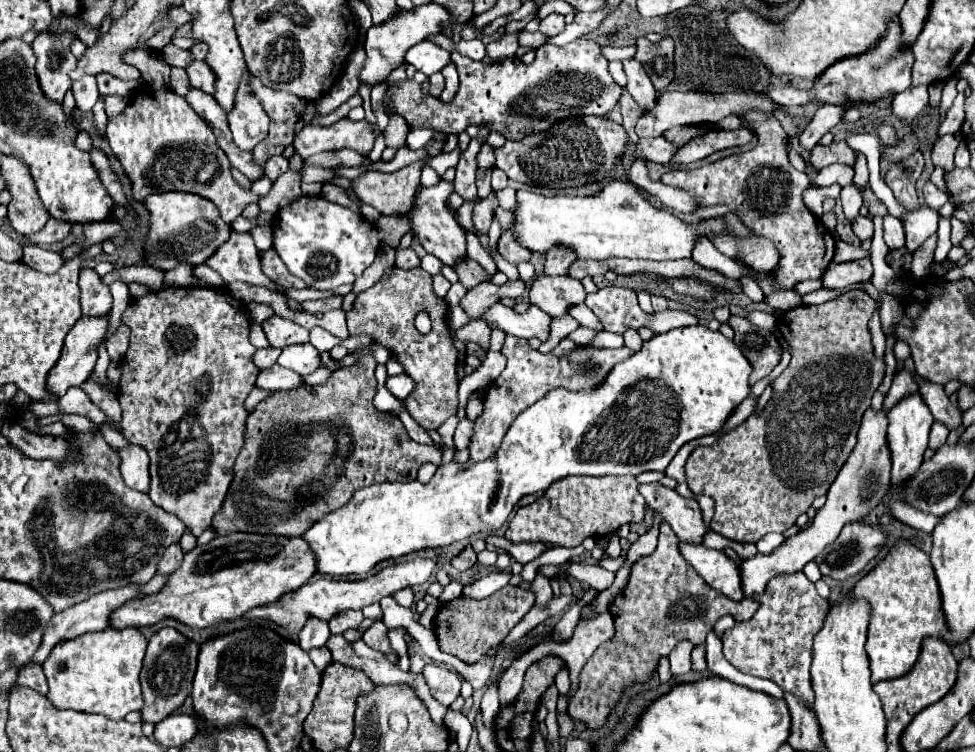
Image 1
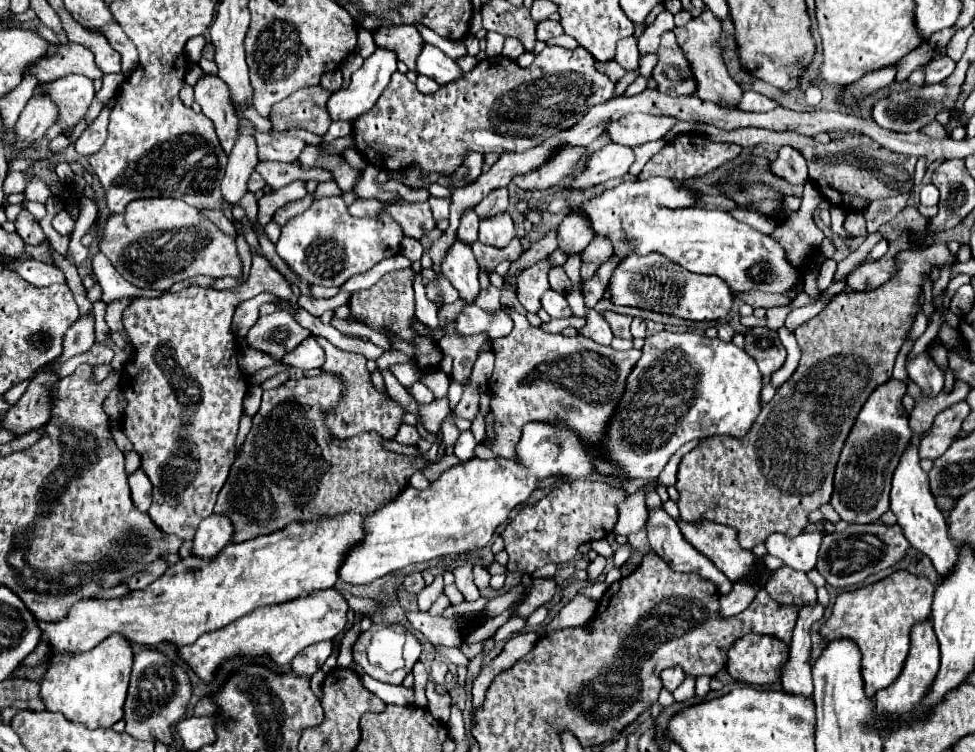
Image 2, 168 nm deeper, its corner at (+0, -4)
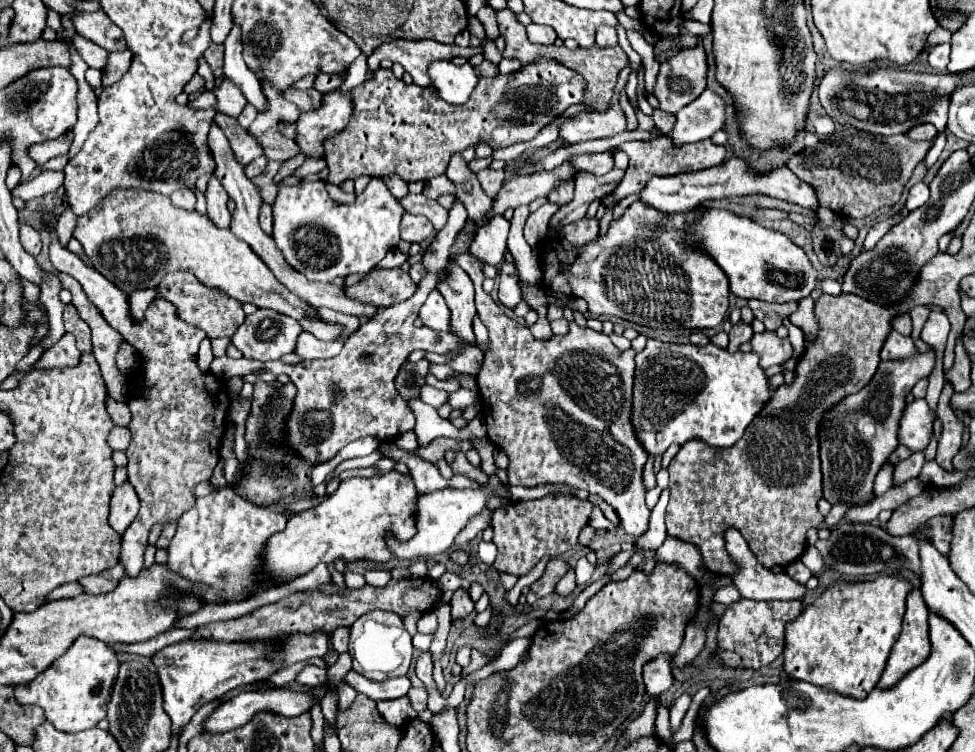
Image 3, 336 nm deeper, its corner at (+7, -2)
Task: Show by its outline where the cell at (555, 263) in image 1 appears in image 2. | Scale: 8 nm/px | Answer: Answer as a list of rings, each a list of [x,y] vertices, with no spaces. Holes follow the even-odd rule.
[[[577,205],[569,207],[563,223],[559,225],[559,249],[567,255],[583,251],[593,241],[593,231],[589,231],[589,219],[577,213]]]

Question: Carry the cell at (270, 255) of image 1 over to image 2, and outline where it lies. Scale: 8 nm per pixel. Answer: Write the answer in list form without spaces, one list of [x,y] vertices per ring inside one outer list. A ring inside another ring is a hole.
[[[311,285],[310,291],[314,298],[331,298],[339,292],[339,288]]]

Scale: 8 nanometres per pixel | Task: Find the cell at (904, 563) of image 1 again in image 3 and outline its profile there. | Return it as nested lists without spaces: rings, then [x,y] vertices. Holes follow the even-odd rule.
[[[882,575],[864,583],[838,583],[828,587],[786,627],[786,673],[840,695],[864,699],[878,685],[890,649],[900,637],[910,591],[910,581],[892,575]]]

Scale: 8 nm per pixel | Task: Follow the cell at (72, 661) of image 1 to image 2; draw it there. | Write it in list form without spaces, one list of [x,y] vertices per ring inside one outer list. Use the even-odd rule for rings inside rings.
[[[109,635],[87,653],[65,653],[53,657],[41,679],[41,701],[49,711],[59,711],[65,719],[83,723],[89,729],[111,727],[123,719],[123,703],[129,687],[133,649],[121,635]]]

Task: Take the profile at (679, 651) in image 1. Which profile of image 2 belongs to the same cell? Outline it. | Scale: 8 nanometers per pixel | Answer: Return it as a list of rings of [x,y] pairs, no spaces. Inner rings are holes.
[[[679,667],[661,671],[661,683],[663,683],[663,687],[665,687],[667,691],[671,691],[671,693],[683,683],[683,679],[685,679],[685,673],[683,673]]]

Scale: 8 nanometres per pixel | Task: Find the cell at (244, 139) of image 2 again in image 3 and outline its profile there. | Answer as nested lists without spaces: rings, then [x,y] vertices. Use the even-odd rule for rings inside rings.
[[[210,177],[206,189],[206,203],[208,203],[208,217],[222,229],[230,227],[230,211],[228,211],[228,193],[222,187],[218,177]]]

